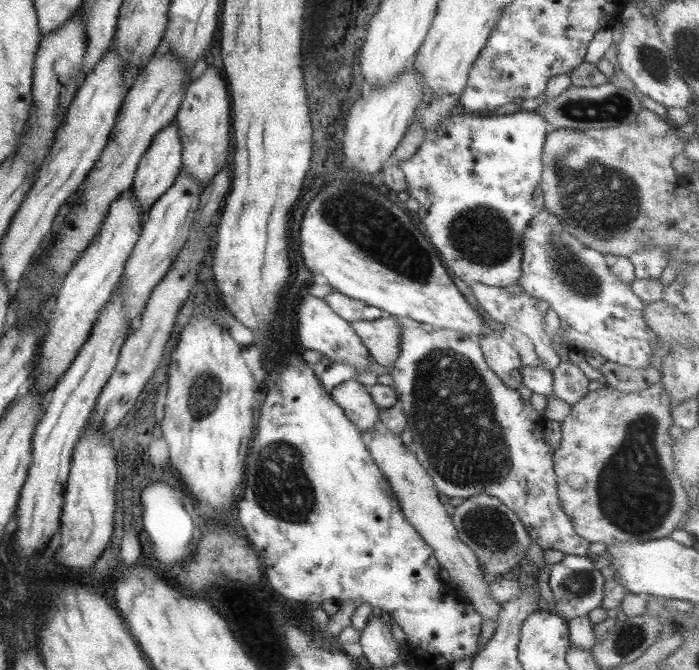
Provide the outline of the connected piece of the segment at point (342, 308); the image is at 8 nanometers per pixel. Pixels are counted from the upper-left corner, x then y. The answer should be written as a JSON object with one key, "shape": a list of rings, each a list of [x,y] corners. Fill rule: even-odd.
{"shape":[[[335,290],[329,296],[325,296],[324,301],[331,311],[348,323],[361,322],[361,320],[371,321],[381,316],[378,308],[366,305],[360,300],[353,300]]]}

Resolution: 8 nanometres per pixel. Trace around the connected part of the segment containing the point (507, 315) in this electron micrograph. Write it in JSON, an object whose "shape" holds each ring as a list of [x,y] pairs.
{"shape":[[[471,282],[468,285],[471,288],[471,294],[473,294],[479,306],[483,308],[485,314],[491,320],[510,326],[512,329],[525,335],[532,342],[535,354],[547,371],[553,370],[560,363],[559,357],[557,357],[557,354],[551,347],[552,338],[545,334],[543,326],[544,315],[537,309],[538,300],[535,297],[527,295],[523,290],[518,294],[511,294],[501,287],[485,286],[485,284],[479,284],[479,282]]]}

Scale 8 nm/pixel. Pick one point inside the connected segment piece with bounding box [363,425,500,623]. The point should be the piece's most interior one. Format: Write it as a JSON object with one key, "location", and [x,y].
{"location":[418,500]}

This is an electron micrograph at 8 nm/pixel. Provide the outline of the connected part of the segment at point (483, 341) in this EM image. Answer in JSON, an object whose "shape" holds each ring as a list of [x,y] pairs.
{"shape":[[[487,330],[485,335],[477,337],[485,364],[493,370],[495,376],[507,385],[511,390],[517,390],[521,386],[521,362],[517,351],[511,348],[494,330]]]}

